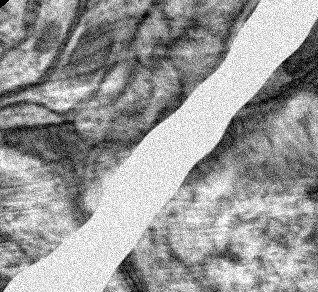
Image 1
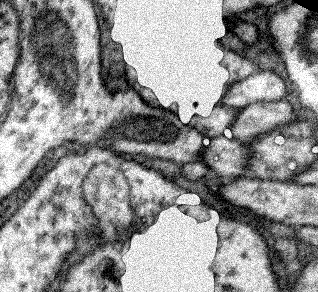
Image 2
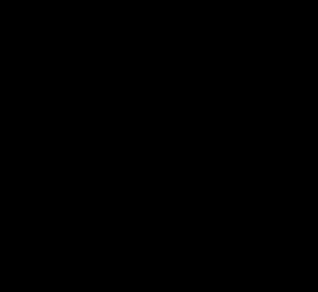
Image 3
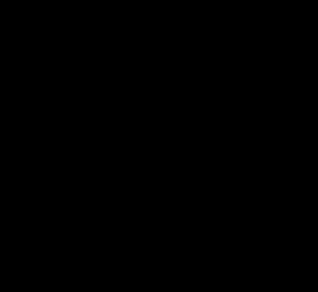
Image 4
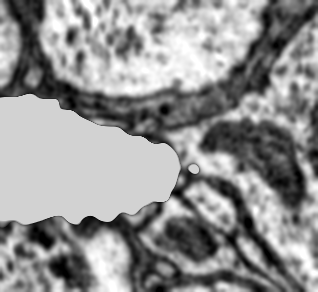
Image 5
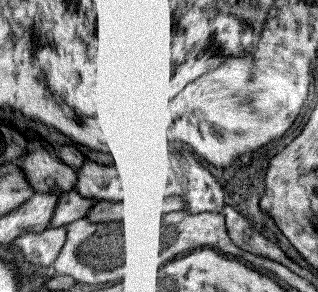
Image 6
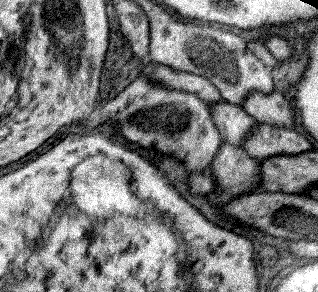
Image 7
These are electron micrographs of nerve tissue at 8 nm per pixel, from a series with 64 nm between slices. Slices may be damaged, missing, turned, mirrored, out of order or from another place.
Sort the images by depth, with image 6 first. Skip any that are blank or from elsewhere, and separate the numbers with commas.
6, 1, 7, 2, 5

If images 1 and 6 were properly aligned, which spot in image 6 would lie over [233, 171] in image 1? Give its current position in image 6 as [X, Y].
[89, 123]

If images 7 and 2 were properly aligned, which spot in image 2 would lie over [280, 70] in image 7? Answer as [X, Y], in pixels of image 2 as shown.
[268, 53]

